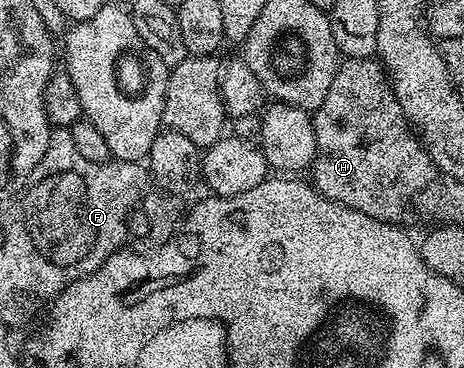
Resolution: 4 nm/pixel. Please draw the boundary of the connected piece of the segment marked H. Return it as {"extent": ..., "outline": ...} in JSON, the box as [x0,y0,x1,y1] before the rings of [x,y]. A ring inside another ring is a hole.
{"extent":[310,59,438,218],"outline":[[[345,59],[337,65],[330,92],[312,114],[312,123],[316,160],[310,174],[316,177],[316,189],[332,202],[366,212],[366,216],[392,216],[388,214],[396,210],[404,218],[408,186],[419,182],[428,186],[438,178],[436,165],[398,104],[387,71],[375,59]]]}

